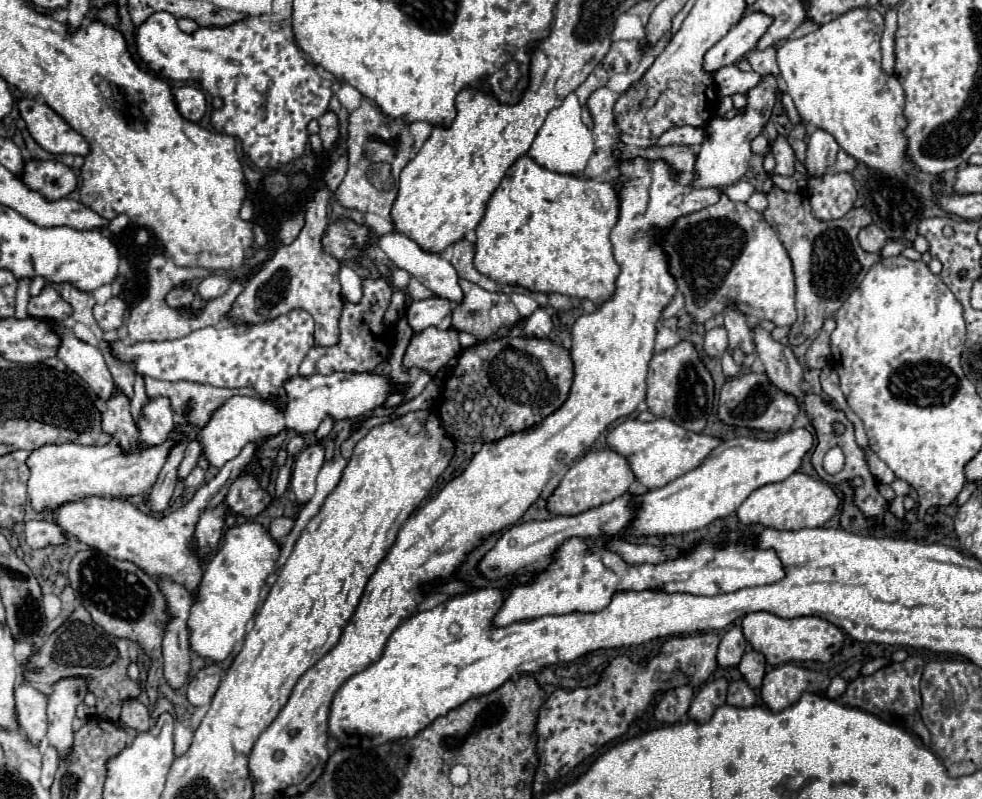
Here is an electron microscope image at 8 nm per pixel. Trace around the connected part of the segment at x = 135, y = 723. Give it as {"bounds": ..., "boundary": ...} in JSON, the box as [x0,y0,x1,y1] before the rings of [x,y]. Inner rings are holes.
{"bounds":[123,699,151,731],"boundary":[[[125,699],[123,701],[123,725],[135,731],[147,731],[151,727],[147,707],[139,703],[137,699]]]}

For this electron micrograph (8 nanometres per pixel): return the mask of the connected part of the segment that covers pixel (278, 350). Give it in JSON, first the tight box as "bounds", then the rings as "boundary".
{"bounds":[109,309,313,399],"boundary":[[[295,309],[283,317],[277,317],[275,321],[269,321],[267,325],[225,325],[223,329],[205,327],[199,331],[193,331],[191,335],[185,335],[175,341],[141,341],[133,345],[125,345],[121,339],[109,341],[109,349],[115,359],[123,363],[131,363],[135,367],[137,375],[153,377],[161,381],[195,381],[195,383],[209,383],[215,387],[251,387],[255,389],[263,399],[285,399],[283,383],[297,375],[299,365],[307,351],[313,347],[313,321],[309,313],[303,313],[301,309]]]}

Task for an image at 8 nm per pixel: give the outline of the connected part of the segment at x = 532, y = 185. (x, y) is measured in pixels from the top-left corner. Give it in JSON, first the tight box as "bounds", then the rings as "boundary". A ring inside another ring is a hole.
{"bounds":[475,155,619,305],"boundary":[[[523,155],[505,173],[487,203],[485,217],[477,225],[475,269],[495,283],[521,285],[527,291],[559,293],[571,299],[589,299],[595,305],[601,305],[615,293],[617,275],[609,241],[615,221],[619,221],[619,197],[615,185],[553,173]]]}

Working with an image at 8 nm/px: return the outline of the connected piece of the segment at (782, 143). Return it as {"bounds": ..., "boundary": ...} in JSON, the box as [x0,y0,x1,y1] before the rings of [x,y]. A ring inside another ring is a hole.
{"bounds":[771,137,795,177],"boundary":[[[777,137],[771,153],[775,155],[775,161],[777,161],[777,167],[775,167],[773,175],[791,177],[795,173],[795,155],[793,155],[791,145],[787,143],[787,137]]]}

